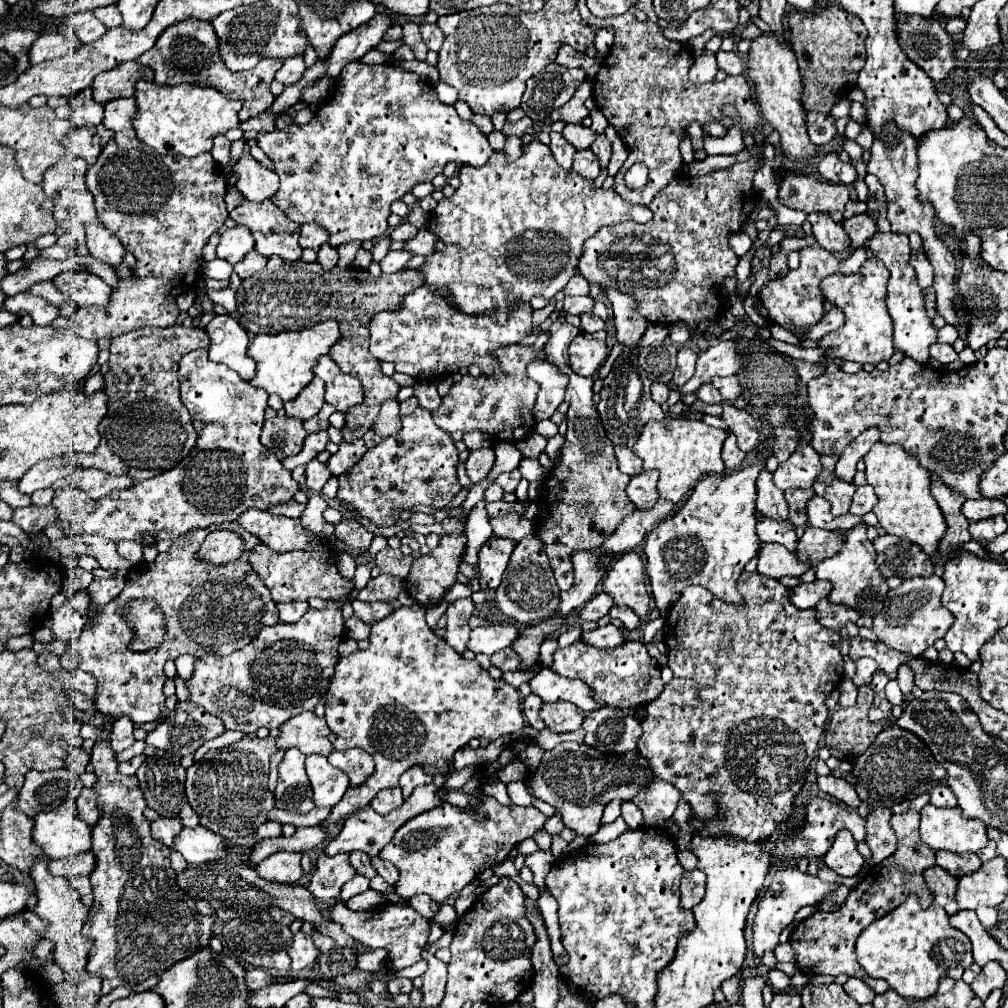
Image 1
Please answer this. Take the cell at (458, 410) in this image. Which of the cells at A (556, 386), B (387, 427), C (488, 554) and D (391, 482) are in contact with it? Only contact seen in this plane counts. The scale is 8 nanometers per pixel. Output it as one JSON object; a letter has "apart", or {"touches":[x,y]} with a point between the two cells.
{"A":{"touches":[531,378]},"B":"apart","C":"apart","D":{"touches":[438,426]}}

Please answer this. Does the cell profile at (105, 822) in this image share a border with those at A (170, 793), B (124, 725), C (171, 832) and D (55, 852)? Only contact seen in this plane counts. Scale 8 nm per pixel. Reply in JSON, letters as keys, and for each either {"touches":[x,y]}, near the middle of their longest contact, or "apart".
{"A":{"touches":[141,790]},"B":{"touches":[111,746]},"C":{"touches":[156,839]},"D":{"touches":[91,839]}}

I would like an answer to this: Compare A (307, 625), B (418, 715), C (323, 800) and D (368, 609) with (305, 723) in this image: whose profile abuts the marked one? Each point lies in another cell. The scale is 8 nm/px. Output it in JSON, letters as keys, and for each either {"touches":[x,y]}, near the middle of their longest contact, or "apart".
{"A":{"touches":[295,716]},"B":{"touches":[326,726]},"C":{"touches":[317,754]},"D":"apart"}

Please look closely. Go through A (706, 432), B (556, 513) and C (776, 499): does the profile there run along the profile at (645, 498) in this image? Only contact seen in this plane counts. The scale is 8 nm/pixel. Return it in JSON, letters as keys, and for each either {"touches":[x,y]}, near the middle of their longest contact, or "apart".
{"A":{"touches":[657,480]},"B":{"touches":[628,495]},"C":"apart"}

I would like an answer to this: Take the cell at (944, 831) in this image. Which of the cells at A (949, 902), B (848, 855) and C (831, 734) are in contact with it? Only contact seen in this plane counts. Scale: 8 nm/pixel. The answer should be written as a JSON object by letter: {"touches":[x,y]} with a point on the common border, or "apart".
{"A":"apart","B":"apart","C":"apart"}

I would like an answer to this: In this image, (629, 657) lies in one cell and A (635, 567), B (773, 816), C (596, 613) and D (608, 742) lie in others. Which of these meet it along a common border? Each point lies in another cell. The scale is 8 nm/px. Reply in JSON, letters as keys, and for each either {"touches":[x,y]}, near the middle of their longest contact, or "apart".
{"A":"apart","B":{"touches":[656,697]},"C":"apart","D":{"touches":[612,706]}}

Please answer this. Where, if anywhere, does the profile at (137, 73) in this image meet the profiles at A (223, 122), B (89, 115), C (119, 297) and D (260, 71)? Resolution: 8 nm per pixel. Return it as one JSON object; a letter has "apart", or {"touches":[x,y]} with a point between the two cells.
{"A":{"touches":[138,81]},"B":{"touches":[94,99]},"C":{"touches":[120,98]},"D":{"touches":[146,66]}}

